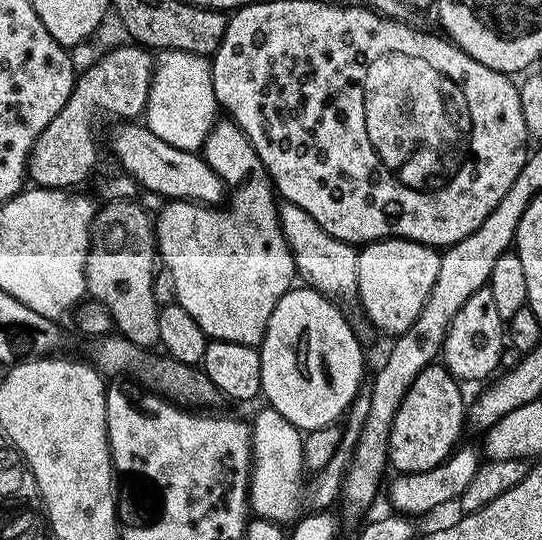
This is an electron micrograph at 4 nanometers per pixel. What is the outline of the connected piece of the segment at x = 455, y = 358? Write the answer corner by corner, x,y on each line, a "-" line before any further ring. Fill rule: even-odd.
485,287
466,299
466,307
454,315
454,323
450,323
444,340
442,364
461,383
484,381
489,376
488,381
500,365
504,347
506,348
506,323
494,308
494,295

